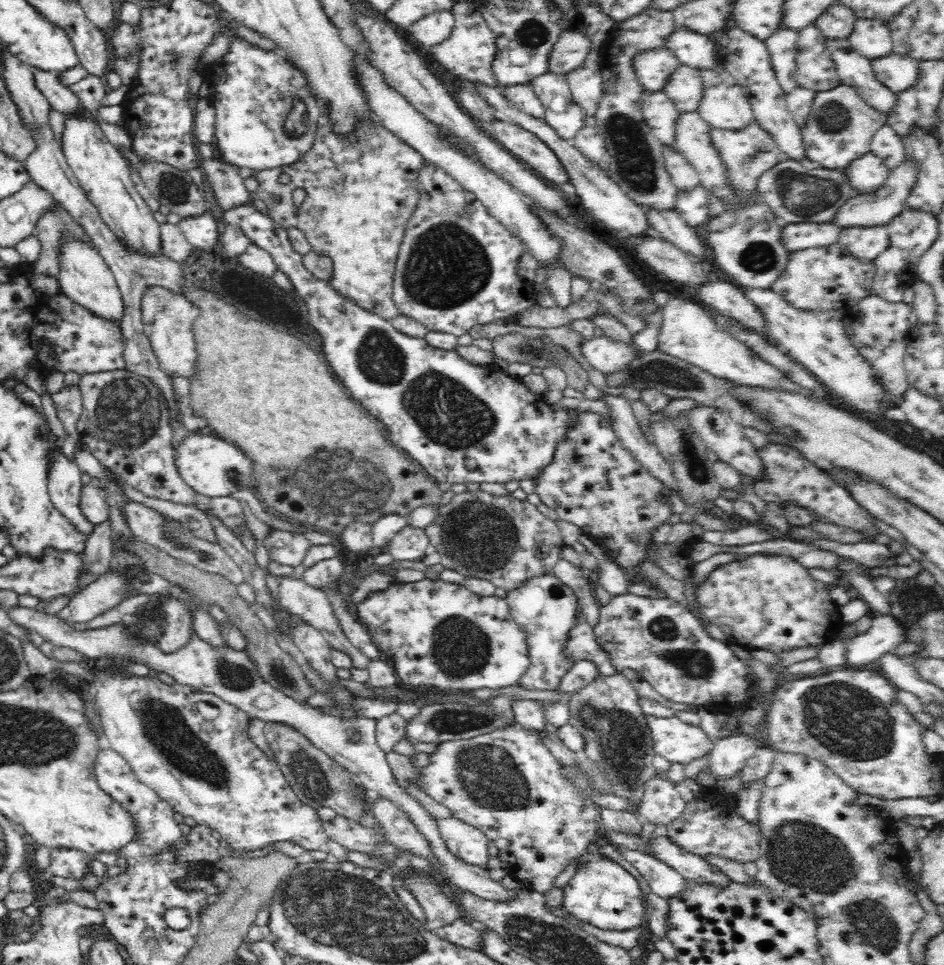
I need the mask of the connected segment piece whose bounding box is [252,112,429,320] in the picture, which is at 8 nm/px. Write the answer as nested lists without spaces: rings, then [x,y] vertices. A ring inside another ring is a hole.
[[[324,112],[317,120],[317,137],[299,162],[253,172],[252,177],[258,186],[252,196],[264,202],[266,214],[280,223],[285,231],[300,230],[314,252],[329,256],[334,261],[334,278],[330,284],[342,295],[381,318],[391,320],[400,314],[393,299],[397,258],[405,242],[404,230],[417,212],[421,200],[421,174],[428,166],[429,163],[414,147],[400,140],[374,116],[356,115],[351,129],[342,133],[334,117]],[[282,174],[288,176],[288,182],[280,180]],[[299,187],[306,190],[307,196],[296,206],[292,194]]]

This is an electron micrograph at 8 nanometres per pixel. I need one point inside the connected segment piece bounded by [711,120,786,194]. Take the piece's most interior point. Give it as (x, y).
(748, 152)

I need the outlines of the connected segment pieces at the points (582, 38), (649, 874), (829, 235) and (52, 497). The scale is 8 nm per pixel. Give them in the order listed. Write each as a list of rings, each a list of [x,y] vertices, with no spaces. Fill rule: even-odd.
[[[568,28],[562,32],[550,54],[548,70],[566,74],[583,64],[592,49],[592,39],[584,31]]]
[[[614,847],[640,872],[650,892],[654,892],[656,896],[670,901],[682,897],[690,888],[690,883],[682,874],[656,856],[646,855],[637,850],[626,850],[624,847]]]
[[[834,221],[786,223],[783,225],[783,242],[790,253],[806,248],[826,247],[839,242],[844,230],[842,225]]]
[[[59,455],[59,460],[52,463],[48,482],[48,494],[51,505],[67,518],[67,521],[82,536],[90,536],[95,524],[90,522],[80,506],[82,488],[80,476],[82,471],[68,459]]]

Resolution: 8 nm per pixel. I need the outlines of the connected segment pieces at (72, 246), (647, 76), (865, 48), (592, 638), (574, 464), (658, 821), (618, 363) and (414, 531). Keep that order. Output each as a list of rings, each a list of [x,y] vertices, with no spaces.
[[[68,237],[63,252],[65,254],[62,255],[59,290],[69,298],[72,304],[88,310],[94,317],[120,326],[125,320],[125,303],[116,277],[106,264],[105,258],[99,254],[95,247],[82,245],[82,243],[70,243]]]
[[[668,46],[662,50],[652,50],[638,54],[634,68],[638,71],[638,81],[647,91],[663,91],[682,62]]]
[[[859,19],[848,39],[852,47],[863,57],[873,61],[884,58],[894,51],[890,27],[880,19]]]
[[[580,614],[580,624],[570,632],[569,648],[577,660],[592,660],[603,676],[614,676],[620,671],[614,665],[610,654],[599,644],[599,639],[595,635],[588,623]]]
[[[590,411],[580,412],[580,417],[580,424],[576,424],[568,438],[558,446],[552,464],[546,466],[543,474],[535,480],[535,492],[544,504],[555,511],[557,518],[576,524],[590,536],[601,538],[606,549],[618,557],[620,567],[640,565],[641,556],[652,545],[653,530],[664,524],[672,514],[668,499],[671,490],[646,473],[630,451],[622,446],[608,419]]]
[[[655,776],[646,782],[642,800],[638,816],[652,826],[668,826],[682,816],[686,806],[668,780]]]
[[[604,334],[582,343],[582,354],[596,370],[614,374],[626,370],[635,359],[633,350]]]
[[[408,524],[390,540],[387,553],[398,562],[414,562],[422,560],[429,551],[431,547],[425,532]]]

